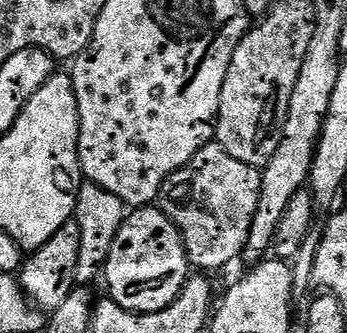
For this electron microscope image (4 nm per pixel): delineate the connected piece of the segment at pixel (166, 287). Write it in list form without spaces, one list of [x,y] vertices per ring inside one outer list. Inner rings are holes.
[[[153,204],[126,213],[105,265],[103,283],[109,289],[108,297],[132,314],[159,312],[181,296],[190,277],[185,245],[169,217]]]

